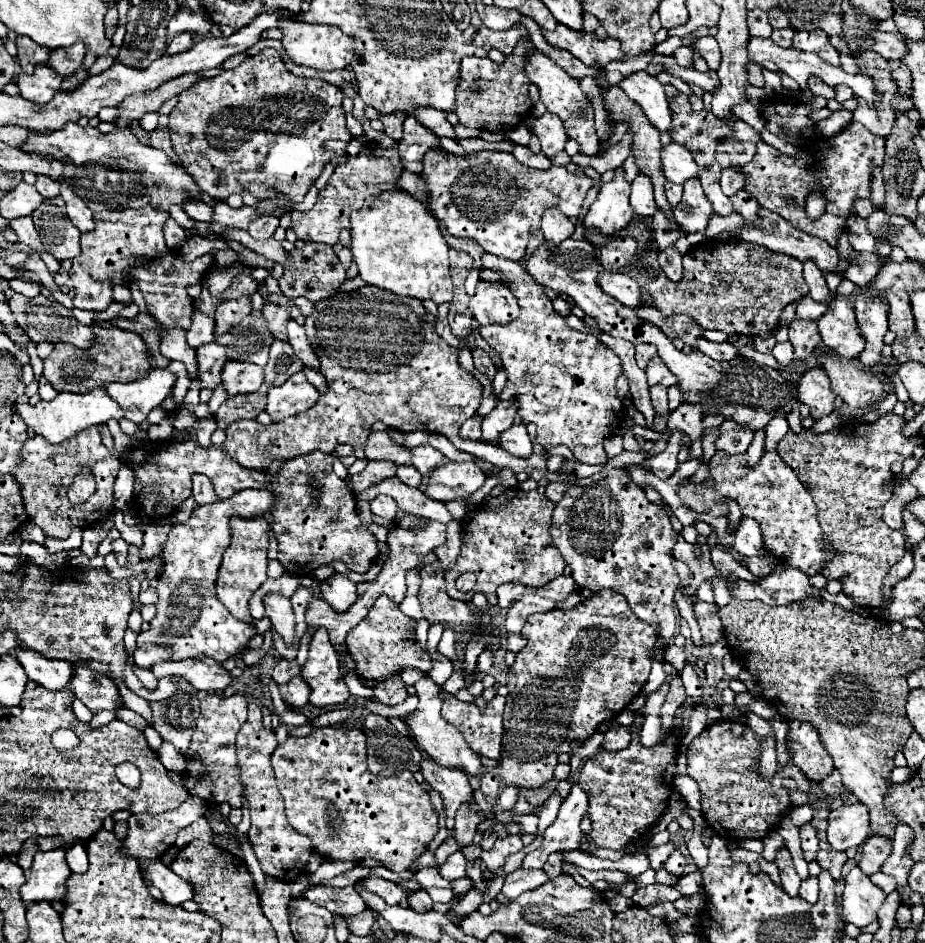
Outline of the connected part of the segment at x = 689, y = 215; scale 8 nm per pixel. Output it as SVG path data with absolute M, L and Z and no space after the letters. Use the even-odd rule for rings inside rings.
M697 177L689 179L683 185L683 199L681 203L675 207L675 221L681 225L683 231L687 233L697 233L697 231L705 231L709 225L709 219L713 217L713 207L707 199L707 195L703 193L703 187L699 183Z

